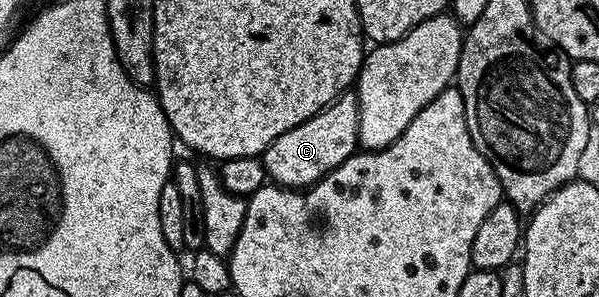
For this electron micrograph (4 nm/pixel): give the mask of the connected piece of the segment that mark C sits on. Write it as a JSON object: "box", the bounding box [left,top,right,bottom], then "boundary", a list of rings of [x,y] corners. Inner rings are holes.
{"box":[262,93,360,189],"boundary":[[[345,93],[335,103],[324,107],[314,117],[302,125],[282,133],[264,150],[262,162],[267,175],[273,184],[289,189],[307,189],[319,179],[330,174],[335,167],[357,154],[358,121],[360,104],[355,94]]]}

